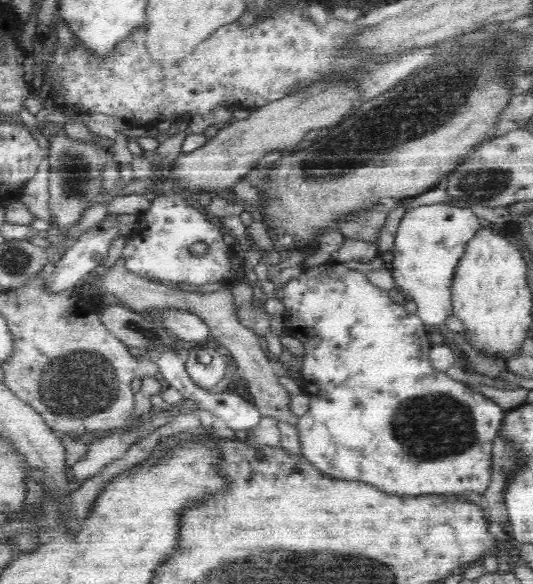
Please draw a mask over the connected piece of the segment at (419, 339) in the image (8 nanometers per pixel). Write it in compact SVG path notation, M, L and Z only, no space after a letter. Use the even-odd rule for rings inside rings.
M340 262L323 263L320 266L302 270L302 274L299 274L298 278L286 283L286 286L282 288L282 294L278 294L278 297L286 307L283 334L298 338L306 348L299 379L301 392L307 394L309 398L309 408L304 416L299 417L296 427L300 437L300 454L309 463L312 463L318 472L336 480L356 480L374 484L374 488L388 492L388 494L418 496L418 494L485 493L493 476L492 442L498 434L506 410L488 397L469 388L465 383L458 382L442 371L434 369L429 357L429 350L434 345L433 337L428 334L418 315L408 314L404 305L400 305L390 298L388 291L380 290L370 282L364 273L346 268L345 264ZM314 314L320 316L320 320L318 320L320 324L314 324Z

